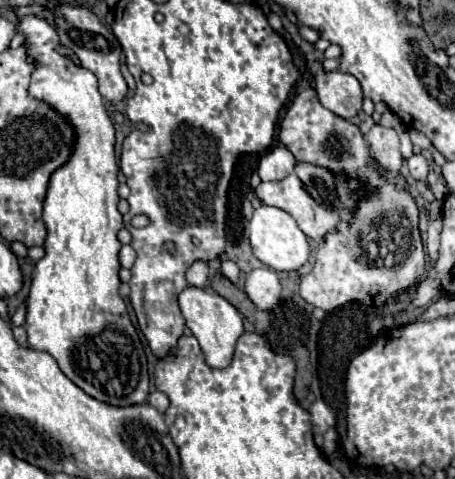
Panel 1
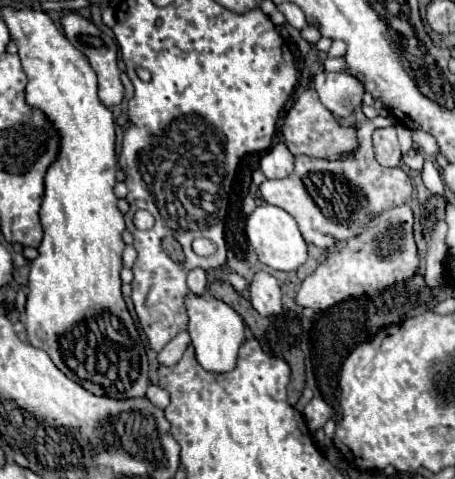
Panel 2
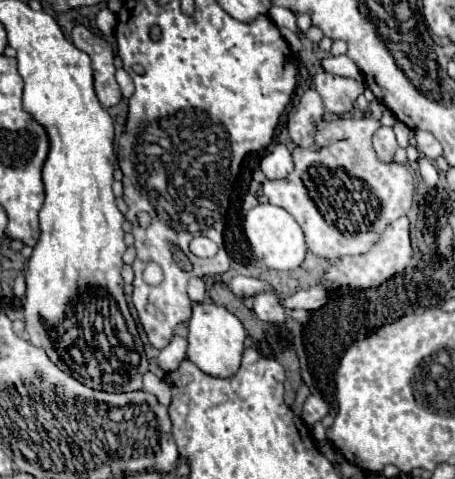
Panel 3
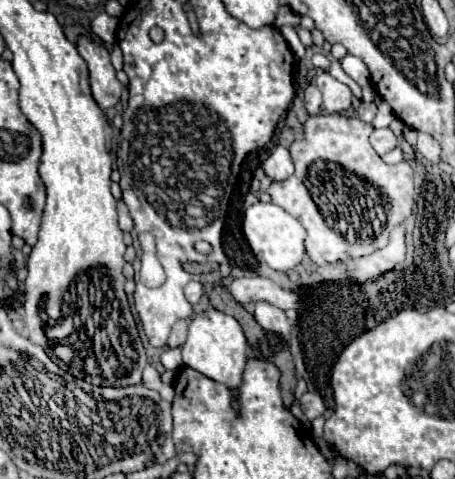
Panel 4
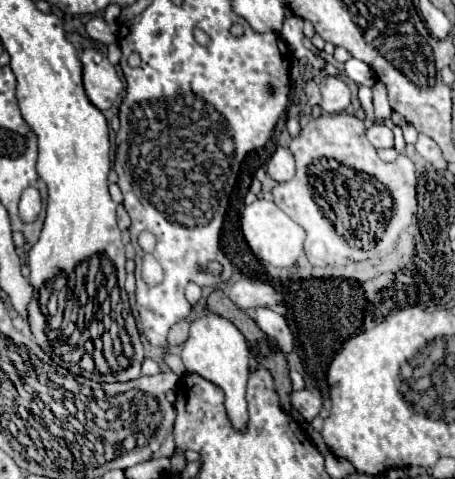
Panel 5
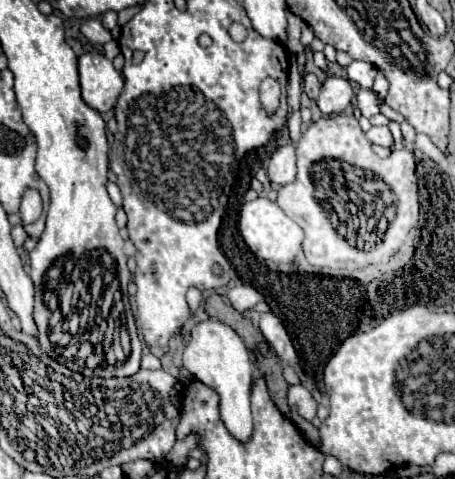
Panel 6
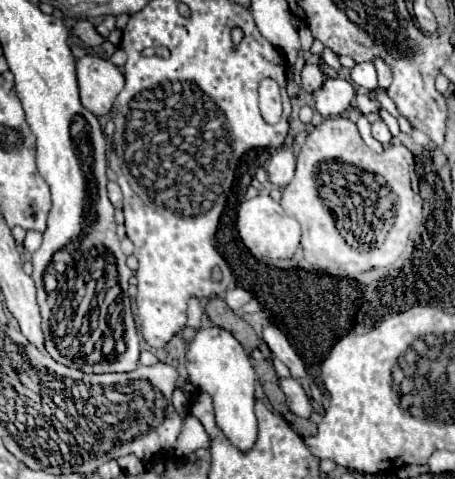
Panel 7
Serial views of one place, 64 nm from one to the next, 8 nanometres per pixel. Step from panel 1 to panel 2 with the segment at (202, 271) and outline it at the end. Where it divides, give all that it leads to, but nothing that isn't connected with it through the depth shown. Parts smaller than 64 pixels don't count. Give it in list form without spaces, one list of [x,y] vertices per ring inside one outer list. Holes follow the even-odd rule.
[[[196,268],[188,274],[188,288],[194,294],[204,294],[206,292],[206,272],[202,268]]]

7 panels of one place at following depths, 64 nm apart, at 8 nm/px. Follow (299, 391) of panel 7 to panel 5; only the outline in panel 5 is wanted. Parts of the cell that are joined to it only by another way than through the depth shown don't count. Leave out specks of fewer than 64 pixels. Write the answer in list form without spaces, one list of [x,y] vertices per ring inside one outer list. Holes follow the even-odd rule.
[[[300,390],[300,392],[292,392],[292,406],[294,406],[306,420],[312,420],[314,416],[320,414],[320,410],[322,410],[322,400],[320,400],[320,396],[314,396],[310,390]]]

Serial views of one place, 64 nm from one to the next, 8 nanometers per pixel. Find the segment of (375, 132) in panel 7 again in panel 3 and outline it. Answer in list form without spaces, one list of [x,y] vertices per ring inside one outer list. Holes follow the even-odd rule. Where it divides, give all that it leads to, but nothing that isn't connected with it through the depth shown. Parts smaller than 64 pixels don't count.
[[[382,126],[374,134],[374,150],[376,150],[380,160],[384,160],[384,162],[392,162],[394,160],[394,154],[398,150],[398,142],[396,142],[396,136],[394,136],[392,128]]]

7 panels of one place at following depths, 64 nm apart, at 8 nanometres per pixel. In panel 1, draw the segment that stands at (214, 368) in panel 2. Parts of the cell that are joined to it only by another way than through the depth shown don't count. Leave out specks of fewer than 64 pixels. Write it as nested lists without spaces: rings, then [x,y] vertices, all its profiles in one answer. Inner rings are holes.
[[[188,286],[180,292],[178,306],[180,306],[180,312],[186,320],[186,326],[192,330],[192,334],[198,338],[198,342],[202,346],[206,364],[212,368],[226,368],[234,356],[236,342],[244,332],[240,312],[226,298],[218,296],[216,292],[210,294],[202,288],[196,288],[196,286]]]

